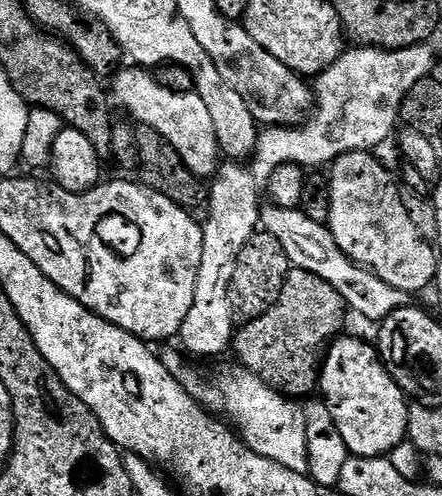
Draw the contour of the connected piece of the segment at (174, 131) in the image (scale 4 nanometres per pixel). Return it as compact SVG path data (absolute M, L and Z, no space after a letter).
M125 70L116 72L117 80L113 83L113 91L111 87L116 106L130 111L138 119L138 124L158 131L166 144L173 147L175 153L179 153L179 157L183 157L187 169L191 169L191 173L195 173L198 179L205 181L216 175L223 156L221 147L217 144L215 121L211 121L211 112L207 110L207 105L203 105L203 101L195 93L184 95L171 93L171 89L163 89L163 85L159 85L148 70Z

